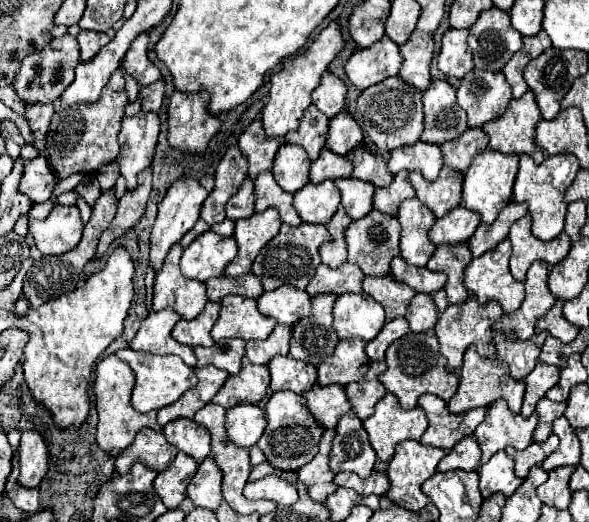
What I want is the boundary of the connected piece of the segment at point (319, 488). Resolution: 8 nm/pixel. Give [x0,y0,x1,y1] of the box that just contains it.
[297,428,337,502]

